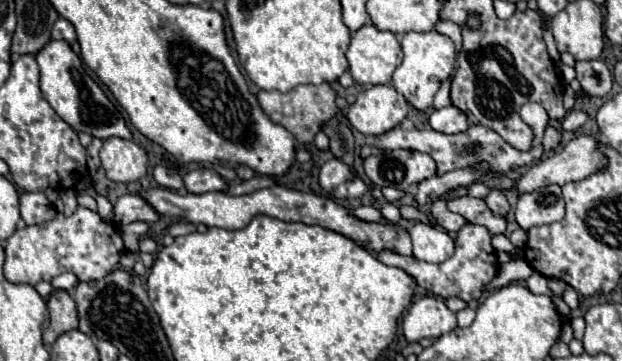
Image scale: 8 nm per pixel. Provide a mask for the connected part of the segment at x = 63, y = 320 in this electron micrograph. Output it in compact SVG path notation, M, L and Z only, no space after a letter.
M52 291L48 297L50 325L44 331L44 343L52 345L62 333L78 329L78 313L72 297L66 291Z

